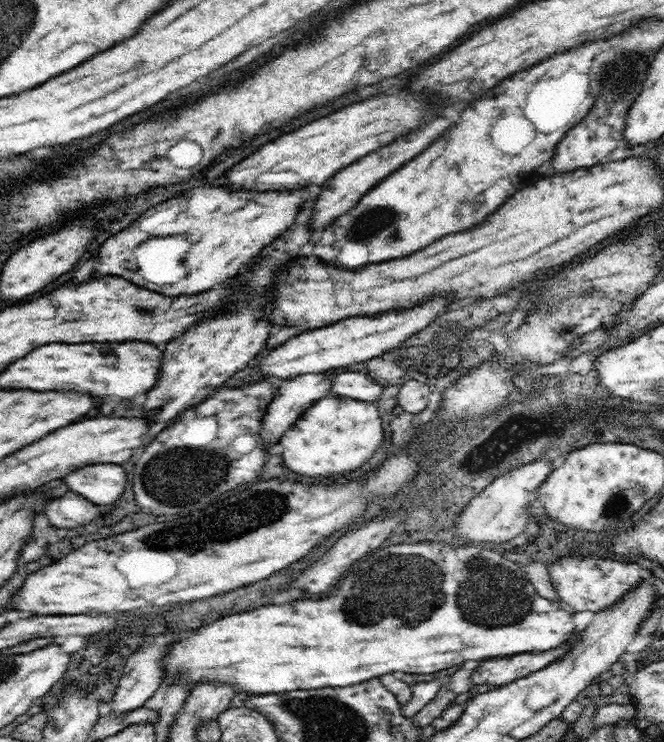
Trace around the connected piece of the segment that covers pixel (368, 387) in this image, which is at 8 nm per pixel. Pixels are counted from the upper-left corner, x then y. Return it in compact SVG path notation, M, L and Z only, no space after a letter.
M342 372L332 378L332 392L338 396L348 396L356 400L378 400L382 396L382 386L362 372Z

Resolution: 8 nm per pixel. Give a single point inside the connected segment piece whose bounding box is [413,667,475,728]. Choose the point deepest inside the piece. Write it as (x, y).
(460, 681)

